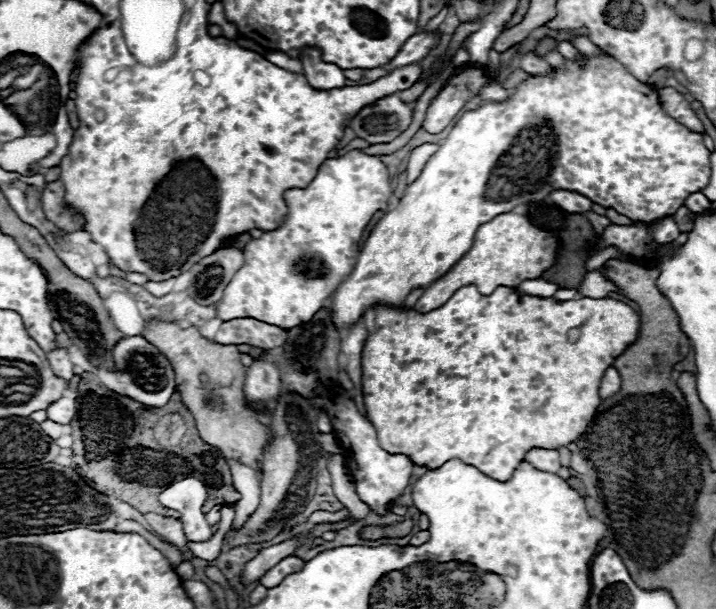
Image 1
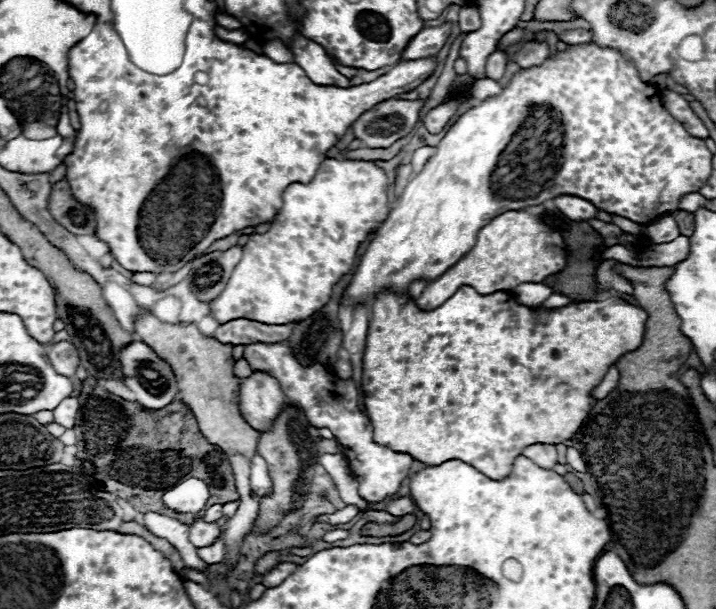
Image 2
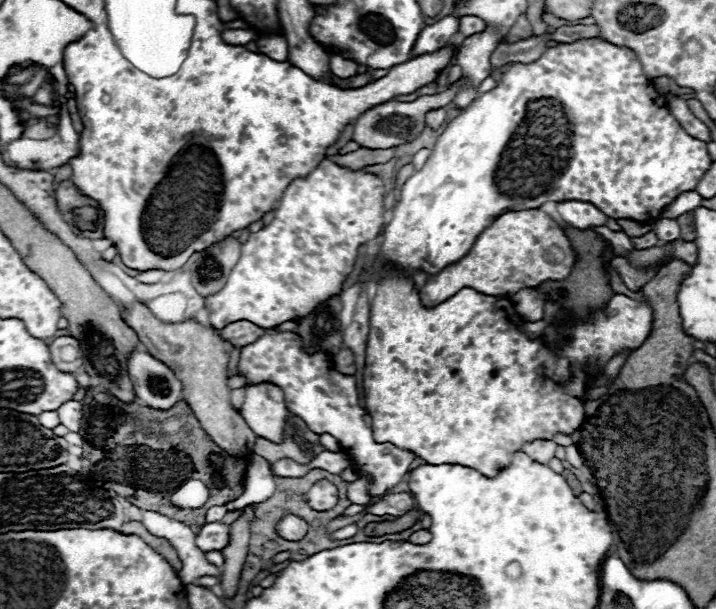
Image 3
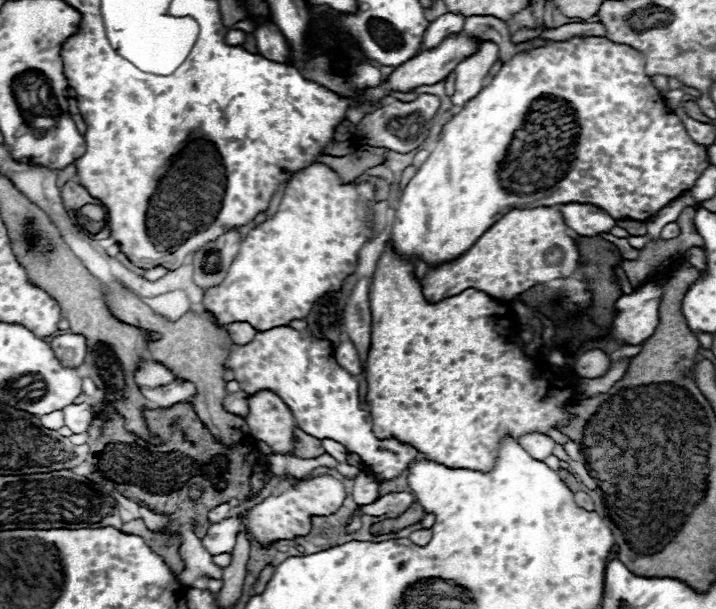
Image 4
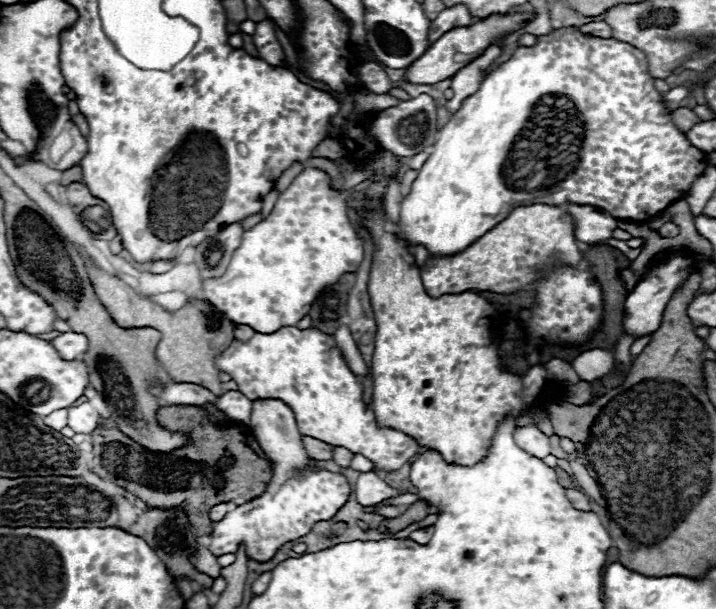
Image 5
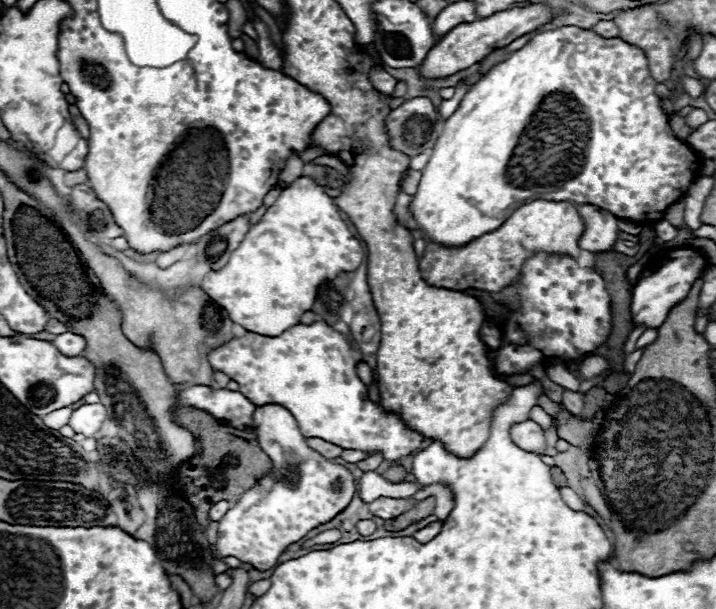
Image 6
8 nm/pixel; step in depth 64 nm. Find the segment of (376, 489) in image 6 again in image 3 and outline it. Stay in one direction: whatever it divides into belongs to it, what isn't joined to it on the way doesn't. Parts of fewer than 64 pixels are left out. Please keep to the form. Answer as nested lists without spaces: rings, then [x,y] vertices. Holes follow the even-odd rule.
[[[359,477],[354,482],[348,482],[348,490],[346,490],[346,498],[352,502],[352,504],[360,504],[360,506],[366,506],[370,504],[370,496],[366,494],[366,480],[362,480]]]

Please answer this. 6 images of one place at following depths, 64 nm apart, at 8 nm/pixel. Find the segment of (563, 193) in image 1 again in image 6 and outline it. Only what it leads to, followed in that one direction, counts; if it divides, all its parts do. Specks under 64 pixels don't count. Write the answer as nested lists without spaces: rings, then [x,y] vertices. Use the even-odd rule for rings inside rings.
[[[592,204],[576,206],[576,210],[584,220],[584,232],[578,240],[580,248],[586,248],[590,252],[612,250],[614,242],[618,240],[618,218]]]

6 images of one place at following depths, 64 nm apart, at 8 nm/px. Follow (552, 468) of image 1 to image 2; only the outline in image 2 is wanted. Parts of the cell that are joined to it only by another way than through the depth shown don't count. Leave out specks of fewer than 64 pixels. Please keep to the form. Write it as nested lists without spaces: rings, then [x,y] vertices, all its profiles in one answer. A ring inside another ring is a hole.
[[[532,444],[532,446],[524,448],[522,454],[546,470],[552,470],[556,464],[556,458],[558,458],[554,444]]]

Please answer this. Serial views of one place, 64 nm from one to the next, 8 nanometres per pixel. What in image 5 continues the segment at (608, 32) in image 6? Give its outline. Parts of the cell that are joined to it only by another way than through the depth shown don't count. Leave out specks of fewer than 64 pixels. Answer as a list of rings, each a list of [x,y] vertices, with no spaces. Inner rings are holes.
[[[590,22],[590,24],[584,24],[584,26],[576,26],[582,34],[592,34],[592,36],[598,36],[598,38],[610,38],[612,32],[610,32],[610,26],[606,22]]]

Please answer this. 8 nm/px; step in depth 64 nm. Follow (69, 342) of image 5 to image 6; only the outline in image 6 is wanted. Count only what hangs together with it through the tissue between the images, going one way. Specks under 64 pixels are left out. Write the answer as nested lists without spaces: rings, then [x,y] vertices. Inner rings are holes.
[[[64,332],[64,334],[58,334],[52,344],[64,354],[64,356],[80,356],[86,348],[86,340],[78,334],[72,334],[72,332]]]

